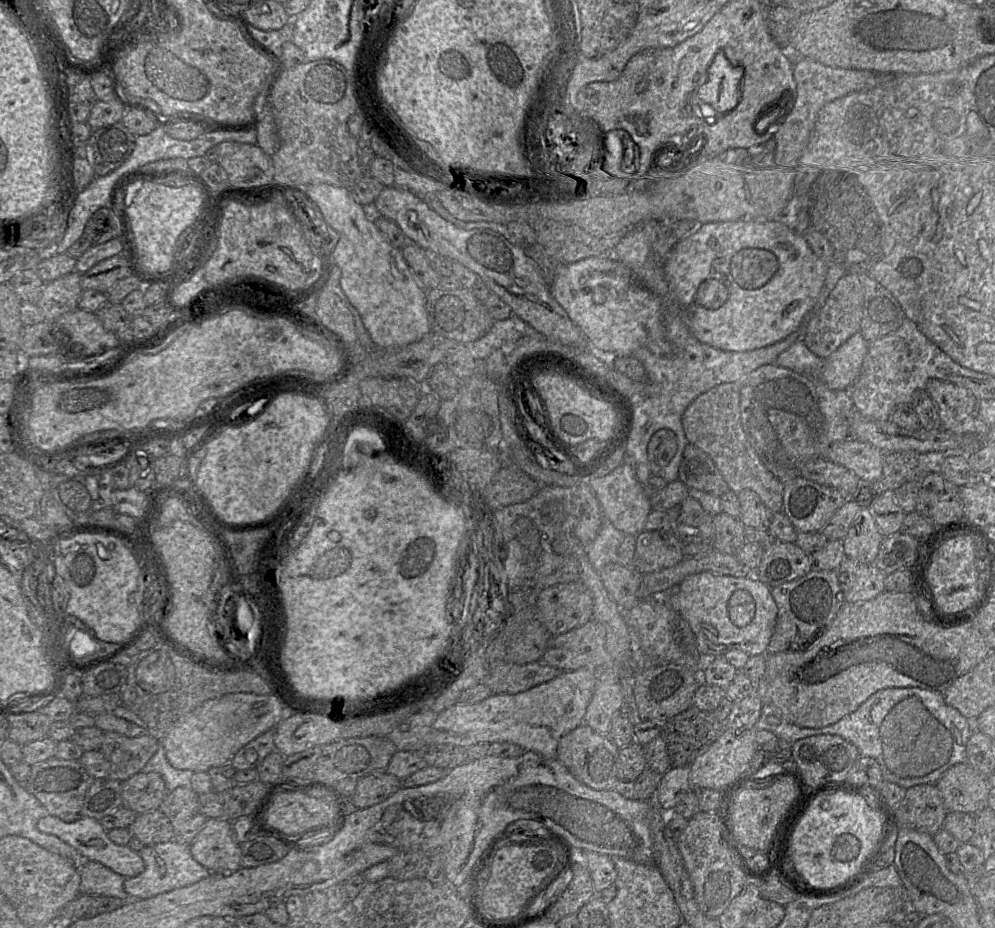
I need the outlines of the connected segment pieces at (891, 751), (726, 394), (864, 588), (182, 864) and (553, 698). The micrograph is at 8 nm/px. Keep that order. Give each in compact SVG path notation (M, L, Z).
M887 688L871 695L854 712L824 728L801 728L788 722L774 706L762 705L754 730L772 732L783 746L816 735L837 735L853 744L861 756L874 759L883 780L903 789L935 785L945 771L966 762L965 745L973 722L947 705L941 692L919 688Z
M738 383L719 385L697 397L682 415L682 425L689 444L706 453L727 483L729 491L755 492L771 513L782 512L784 483L761 462L747 440L740 420Z
M845 558L836 571L844 603L868 601L885 591L885 575L874 564Z
M175 840L147 845L140 852L145 868L135 877L126 878L124 890L134 899L147 899L173 889L192 885L210 875L210 871L191 855L190 846Z
M596 669L561 671L552 680L517 694L492 694L478 703L456 703L438 713L429 732L429 744L464 748L479 743L509 742L547 759L556 758L562 736L584 723L596 685Z

